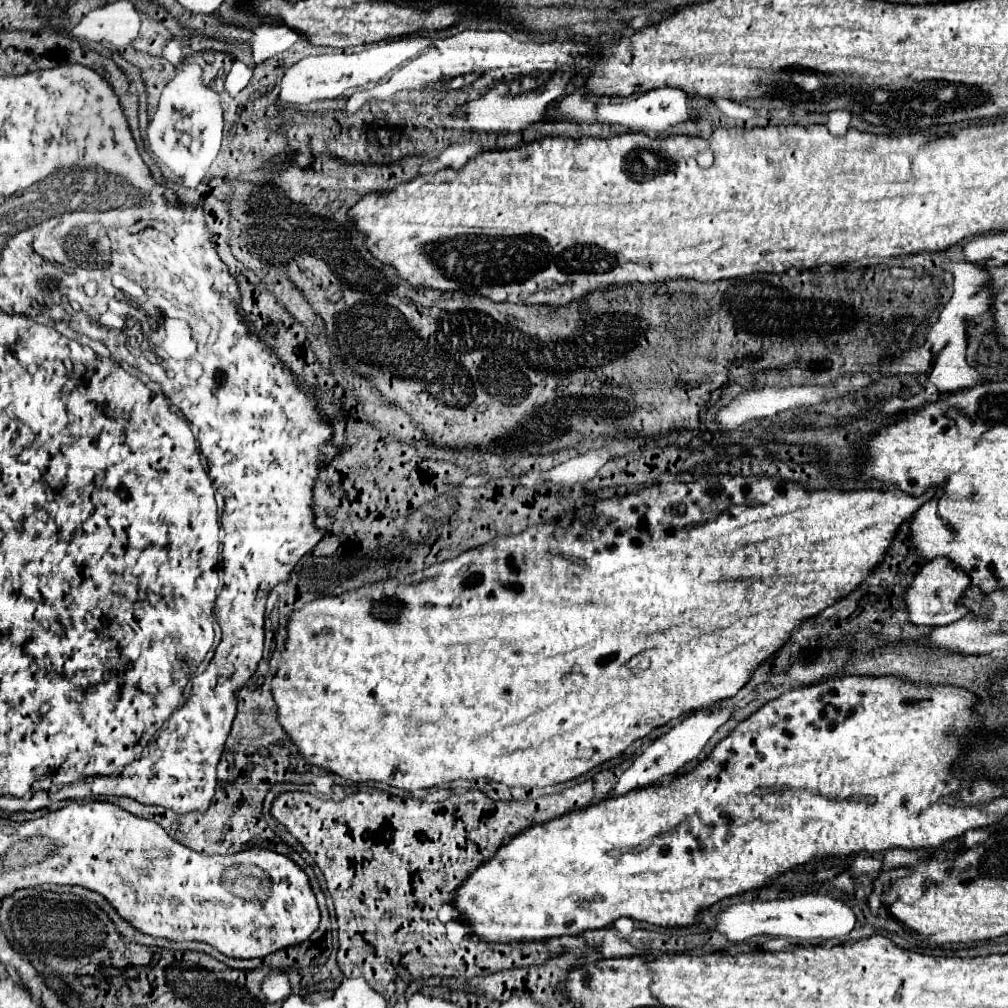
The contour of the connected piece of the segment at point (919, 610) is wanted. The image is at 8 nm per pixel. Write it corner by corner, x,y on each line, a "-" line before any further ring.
935,559
935,561
927,561
915,575
911,585
905,591
905,607
907,607
907,617
913,625
925,627
925,629
933,629
939,625
947,625
953,623
957,619
961,619
963,615
967,615
969,611
965,607
959,607
959,597
963,595
963,591
969,587
971,579
965,571
961,571
959,567
955,567
949,559

